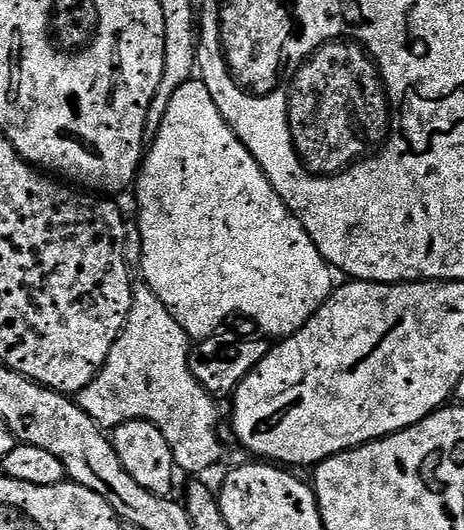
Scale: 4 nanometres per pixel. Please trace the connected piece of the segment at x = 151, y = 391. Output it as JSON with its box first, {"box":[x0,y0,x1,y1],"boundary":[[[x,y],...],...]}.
{"box":[77,284,223,476],"boundary":[[[146,284],[140,285],[135,292],[135,299],[131,305],[131,311],[127,317],[125,328],[119,334],[119,339],[113,344],[113,348],[109,352],[109,356],[105,360],[105,364],[101,368],[101,372],[94,380],[89,383],[82,392],[77,396],[79,407],[95,421],[104,431],[110,432],[115,427],[125,424],[126,422],[151,422],[157,428],[161,428],[161,436],[165,436],[165,440],[169,440],[169,448],[175,457],[176,467],[180,471],[183,470],[189,476],[203,476],[206,470],[211,470],[223,458],[223,442],[219,439],[219,414],[215,411],[217,405],[216,399],[207,393],[206,388],[196,380],[191,371],[191,351],[193,349],[192,339],[181,328],[181,324],[177,324],[175,317],[169,312],[169,308],[157,296],[157,292],[153,292],[153,288],[149,288]]]}

